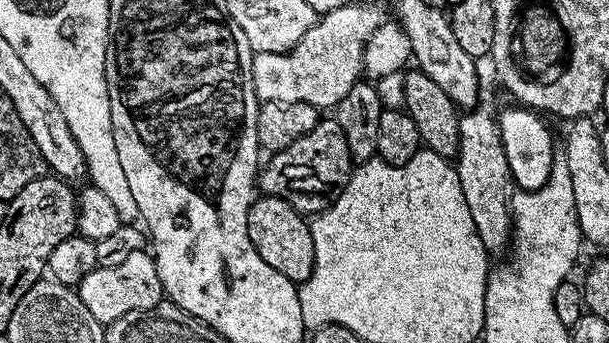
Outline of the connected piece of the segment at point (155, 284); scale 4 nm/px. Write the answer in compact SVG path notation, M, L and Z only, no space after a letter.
M136 250L110 266L97 266L90 271L78 287L80 299L90 308L90 316L101 324L107 324L130 312L142 312L159 306L165 297L162 280L158 276L155 257L151 253Z

